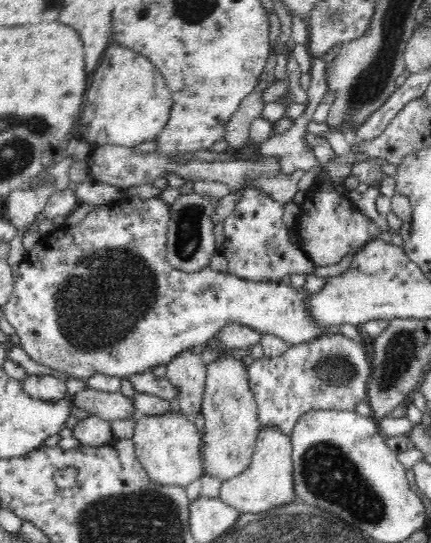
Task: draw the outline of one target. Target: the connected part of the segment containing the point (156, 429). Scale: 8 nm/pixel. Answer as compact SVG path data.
M181 411L158 416L139 416L135 421L134 448L136 456L146 469L151 481L161 485L178 485L186 488L204 473L202 462L202 434L188 415Z

